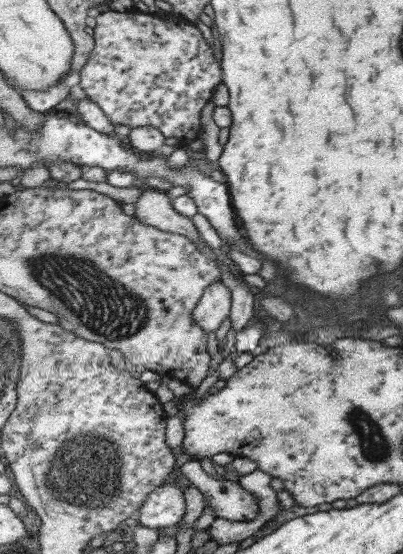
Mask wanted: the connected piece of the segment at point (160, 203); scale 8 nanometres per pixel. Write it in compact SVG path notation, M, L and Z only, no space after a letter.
M141 191L141 196L135 201L134 215L142 223L160 228L162 231L187 235L198 247L205 244L192 219L176 211L167 192Z

